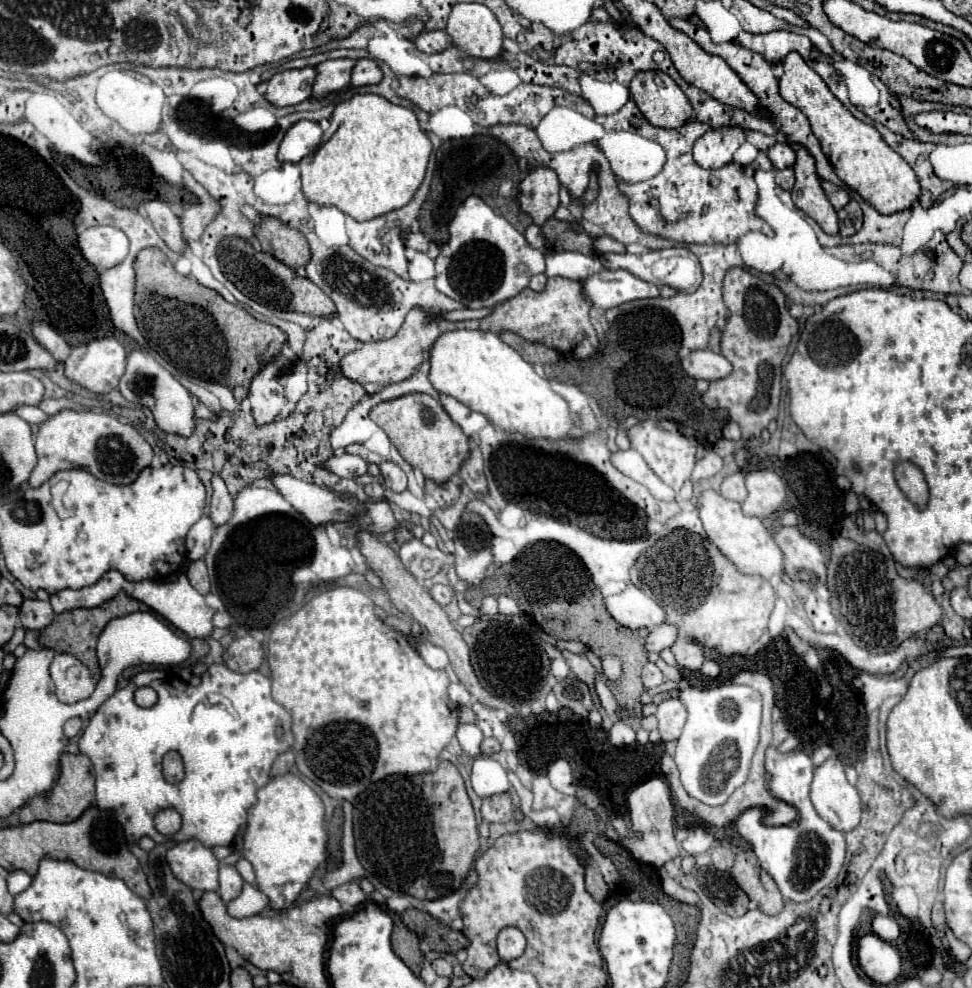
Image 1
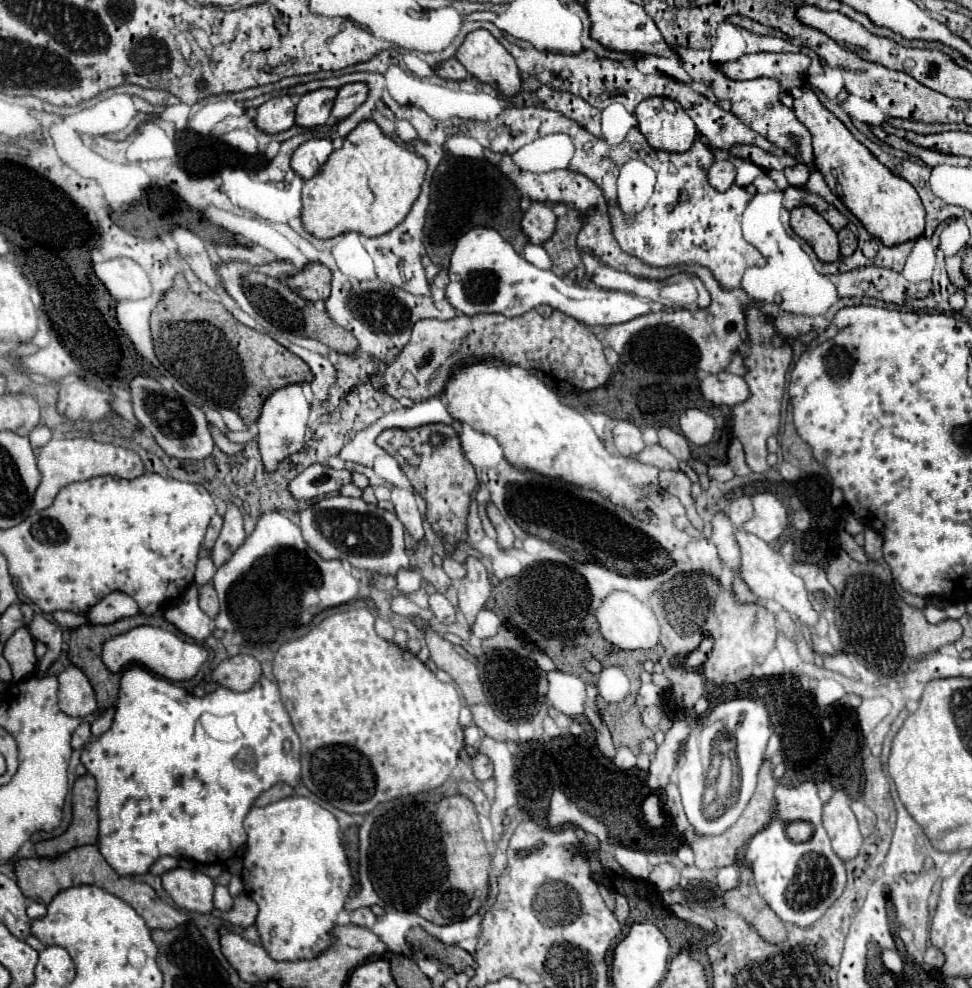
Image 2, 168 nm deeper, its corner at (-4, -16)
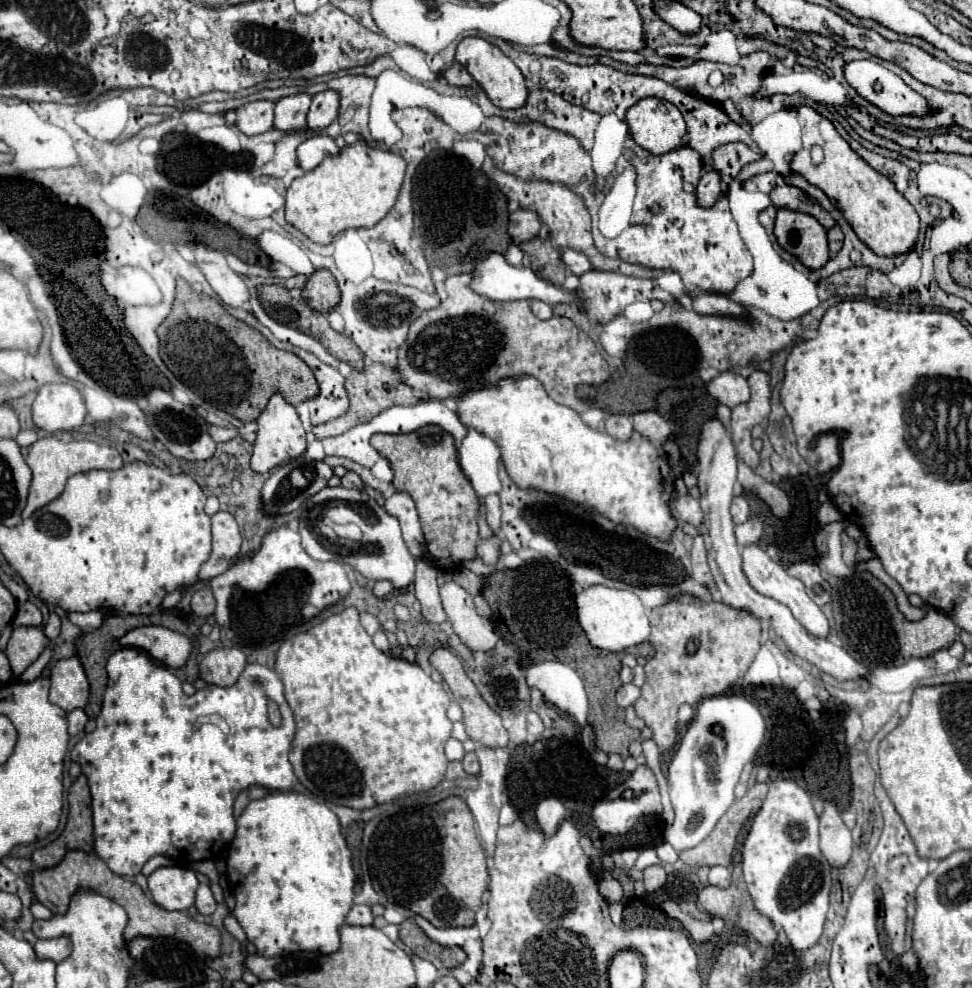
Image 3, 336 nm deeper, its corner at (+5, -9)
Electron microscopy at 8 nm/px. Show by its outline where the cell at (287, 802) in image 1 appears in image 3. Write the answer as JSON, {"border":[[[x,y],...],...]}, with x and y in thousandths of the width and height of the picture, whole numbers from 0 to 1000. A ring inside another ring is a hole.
{"border":[[[302,801],[278,803],[270,809],[257,811],[251,823],[243,829],[243,845],[237,853],[233,873],[235,898],[243,908],[241,928],[270,969],[302,963],[344,965],[350,961],[348,942],[356,932],[356,924],[364,916],[366,886],[362,880],[362,863],[344,821]]]}

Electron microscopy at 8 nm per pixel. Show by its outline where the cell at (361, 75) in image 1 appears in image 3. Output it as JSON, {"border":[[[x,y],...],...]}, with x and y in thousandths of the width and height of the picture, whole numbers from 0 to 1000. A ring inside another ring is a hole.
{"border":[[[333,92],[321,98],[321,106],[315,114],[315,131],[327,133],[346,122],[346,114],[350,108],[350,100],[342,92]]]}

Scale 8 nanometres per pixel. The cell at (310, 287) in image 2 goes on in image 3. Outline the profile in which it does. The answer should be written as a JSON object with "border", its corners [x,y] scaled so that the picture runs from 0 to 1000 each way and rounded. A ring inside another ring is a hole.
{"border":[[[325,274],[321,280],[317,280],[311,301],[321,313],[337,317],[350,307],[350,293],[340,274]]]}

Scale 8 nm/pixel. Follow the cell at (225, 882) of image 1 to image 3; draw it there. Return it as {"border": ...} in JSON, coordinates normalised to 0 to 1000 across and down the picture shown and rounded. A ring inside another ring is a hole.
{"border":[[[206,896],[204,902],[202,902],[202,912],[200,912],[200,918],[204,920],[206,926],[218,926],[220,920],[222,920],[222,912],[218,908],[218,902],[214,896]]]}

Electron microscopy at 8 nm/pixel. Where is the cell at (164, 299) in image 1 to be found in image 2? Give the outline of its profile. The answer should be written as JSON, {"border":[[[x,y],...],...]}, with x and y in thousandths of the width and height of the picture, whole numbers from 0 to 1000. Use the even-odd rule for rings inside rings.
{"border":[[[186,277],[180,279],[178,289],[155,316],[155,340],[162,364],[180,385],[211,407],[242,415],[252,429],[264,425],[269,409],[277,399],[293,389],[318,387],[322,383],[308,360],[279,340],[244,326],[229,308],[199,298]]]}

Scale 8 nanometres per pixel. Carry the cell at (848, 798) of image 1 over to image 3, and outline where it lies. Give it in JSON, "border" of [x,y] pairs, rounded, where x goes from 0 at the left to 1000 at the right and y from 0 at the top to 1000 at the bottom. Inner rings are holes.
{"border":[[[856,811],[848,813],[848,823],[844,825],[844,861],[858,880],[868,878],[877,865],[874,839]]]}

